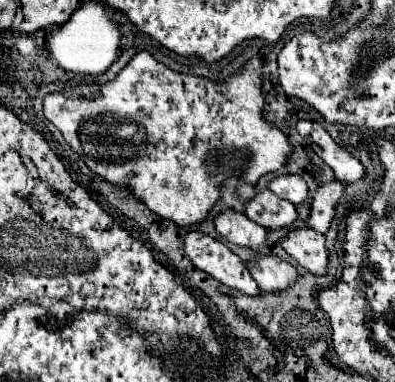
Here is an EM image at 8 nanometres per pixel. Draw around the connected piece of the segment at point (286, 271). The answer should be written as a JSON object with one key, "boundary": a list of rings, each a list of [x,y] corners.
{"boundary":[[[258,256],[258,260],[246,262],[252,278],[256,280],[258,288],[264,292],[276,292],[286,290],[296,280],[296,268],[288,264],[286,260],[280,260],[278,256]]]}

